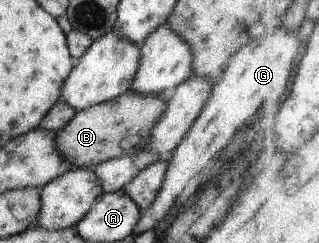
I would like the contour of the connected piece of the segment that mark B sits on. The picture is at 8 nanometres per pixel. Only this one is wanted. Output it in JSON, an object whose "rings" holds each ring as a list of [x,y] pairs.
{"rings":[[[132,89],[86,109],[76,115],[56,134],[56,149],[72,161],[73,167],[93,168],[108,159],[144,150],[154,125],[164,115],[168,94],[140,95]]]}

